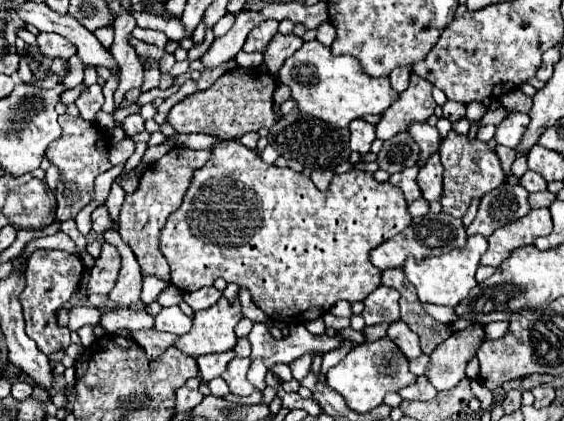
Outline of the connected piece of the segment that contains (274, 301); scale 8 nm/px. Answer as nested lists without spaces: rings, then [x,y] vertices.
[[[222,140],[210,150],[210,160],[198,172],[194,172],[182,206],[166,218],[166,226],[160,232],[160,252],[164,254],[164,258],[170,264],[170,282],[176,288],[180,288],[182,292],[194,292],[194,290],[200,290],[204,286],[212,286],[212,282],[216,278],[224,278],[226,282],[236,282],[238,286],[246,288],[252,294],[252,302],[270,320],[290,322],[290,324],[294,324],[294,322],[306,324],[310,320],[316,320],[316,318],[324,316],[338,300],[362,302],[370,292],[374,292],[374,288],[378,288],[382,284],[380,282],[382,272],[370,262],[370,250],[380,246],[386,238],[392,238],[398,232],[402,232],[406,226],[410,226],[410,222],[412,222],[412,216],[408,212],[408,202],[404,200],[402,190],[394,188],[390,182],[376,182],[372,172],[350,170],[346,174],[336,174],[332,178],[328,190],[320,192],[308,176],[304,176],[300,172],[294,172],[290,168],[276,168],[274,164],[266,164],[266,162],[262,162],[258,150],[250,150],[250,148],[242,146],[240,142]]]

